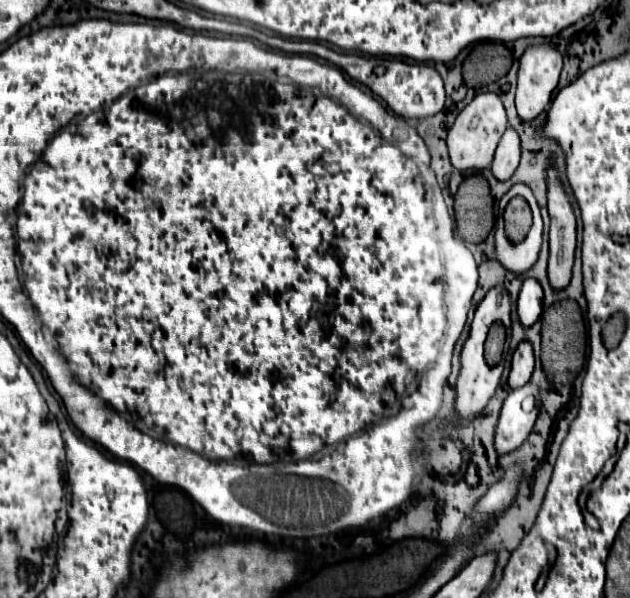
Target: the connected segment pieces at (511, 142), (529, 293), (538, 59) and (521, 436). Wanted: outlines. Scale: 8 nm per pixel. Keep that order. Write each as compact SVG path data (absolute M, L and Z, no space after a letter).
M509 126L497 146L495 158L493 158L493 166L491 172L497 180L509 180L513 176L513 172L519 166L519 156L521 156L521 146L519 146L519 136L517 132Z
M525 280L517 300L517 316L521 326L533 326L543 312L543 288L537 280Z
M551 45L531 46L523 52L519 60L519 72L517 72L517 96L515 106L523 120L537 118L549 104L551 92L555 90L559 82L563 68L563 57L559 51Z
M533 384L509 390L495 428L495 450L499 456L517 450L527 440L537 414L537 388Z

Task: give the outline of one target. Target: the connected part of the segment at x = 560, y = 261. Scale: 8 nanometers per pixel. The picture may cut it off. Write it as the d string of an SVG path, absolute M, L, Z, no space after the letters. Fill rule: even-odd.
M553 168L549 172L549 266L547 276L553 290L565 290L571 280L573 254L575 254L575 214L563 192L563 186L557 182Z

